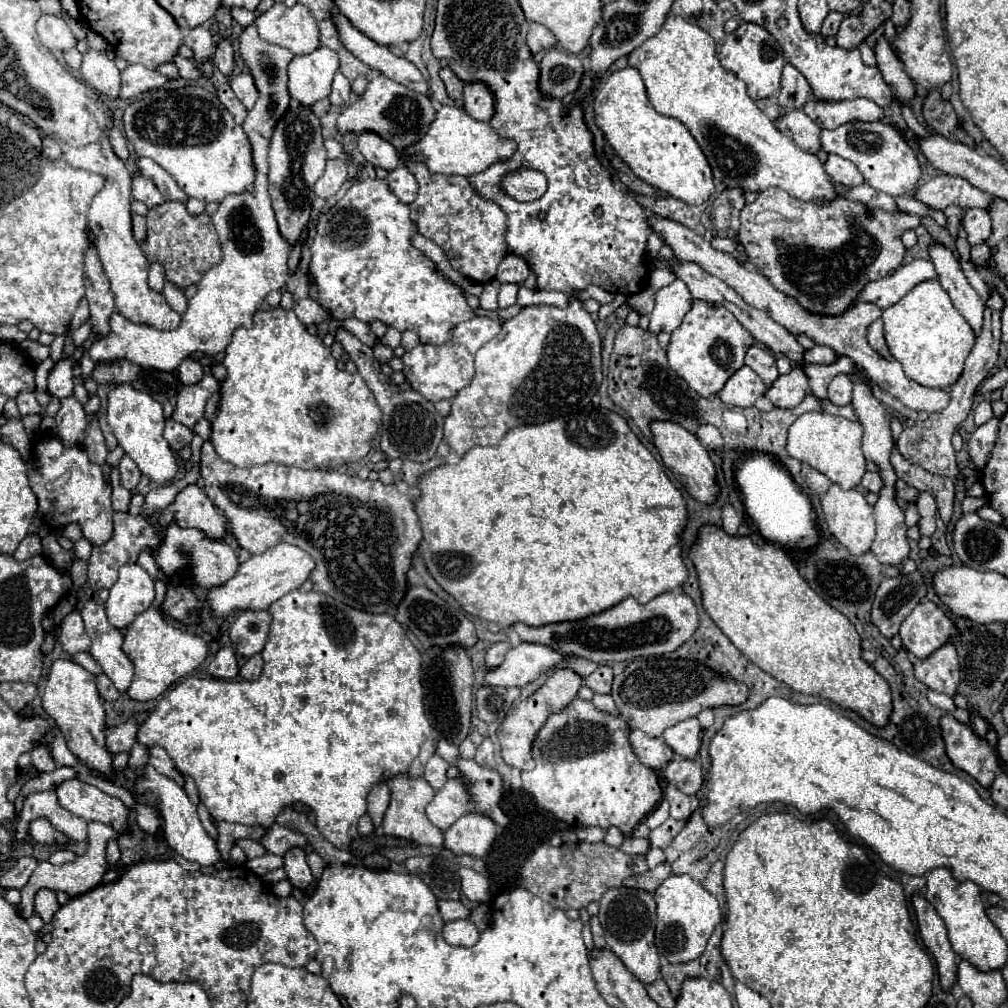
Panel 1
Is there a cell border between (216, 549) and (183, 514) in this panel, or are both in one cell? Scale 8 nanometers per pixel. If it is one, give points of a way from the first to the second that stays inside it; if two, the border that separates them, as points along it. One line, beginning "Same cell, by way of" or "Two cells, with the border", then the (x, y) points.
Two cells, with the border (152, 518), (157, 519), (159, 525), (163, 528), (175, 521), (182, 528), (197, 528), (205, 532), (210, 538), (224, 539)

